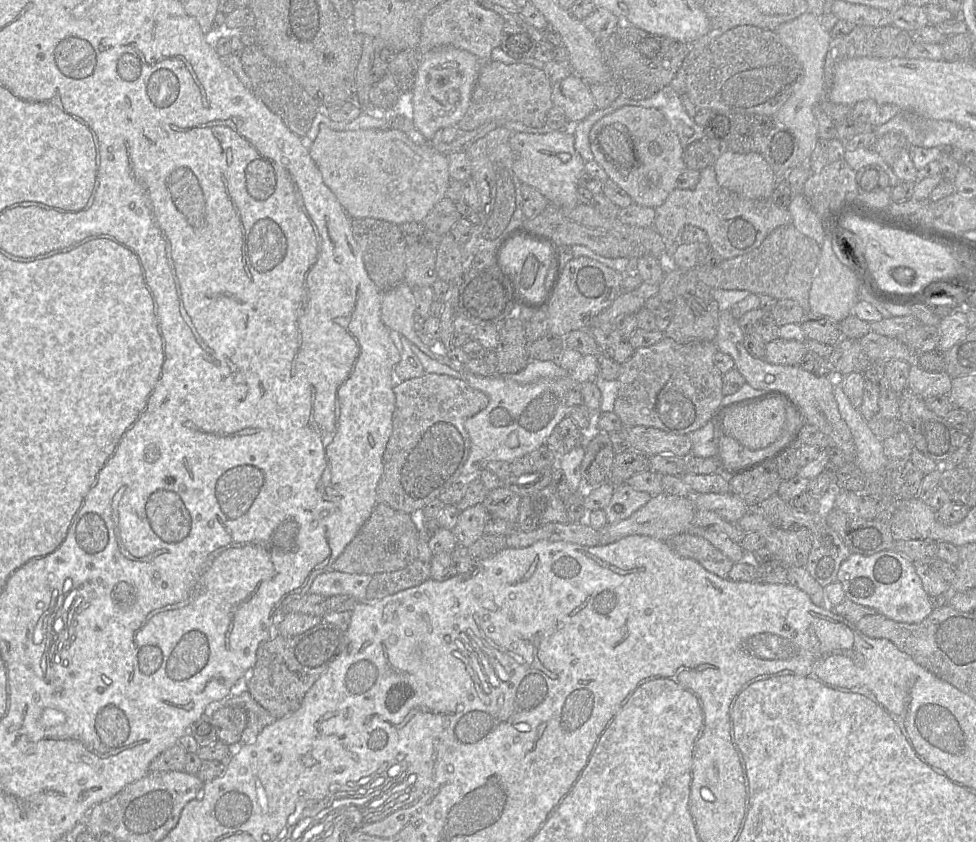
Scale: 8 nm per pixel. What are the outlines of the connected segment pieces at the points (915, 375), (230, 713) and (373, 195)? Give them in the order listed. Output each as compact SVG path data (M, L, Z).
M911 363L907 389L915 395L923 399L949 395L951 385L952 377L947 372L929 372L916 363Z
M237 704L223 705L213 713L212 722L218 740L235 748L241 744L242 734L248 723L247 710Z
M320 124L319 133L309 147L309 154L321 172L323 182L335 195L351 219L373 218L387 221L398 226L407 222L422 222L434 206L445 198L446 190L451 179L447 156L438 153L429 145L429 143L414 142L405 133L394 129L334 131L324 124Z

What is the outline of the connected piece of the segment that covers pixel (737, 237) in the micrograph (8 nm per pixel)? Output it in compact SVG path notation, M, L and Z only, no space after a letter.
M713 165L700 171L699 181L693 189L675 188L666 200L655 208L653 228L668 246L678 245L679 235L686 226L702 229L708 237L709 245L723 260L747 254L761 245L765 238L776 228L792 223L787 208L777 206L771 199L749 199L721 187L715 175Z

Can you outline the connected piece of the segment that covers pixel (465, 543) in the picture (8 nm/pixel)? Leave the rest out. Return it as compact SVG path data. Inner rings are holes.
M482 504L469 507L459 513L457 523L452 533L456 541L456 547L470 547L484 533L484 526L488 518L488 512Z

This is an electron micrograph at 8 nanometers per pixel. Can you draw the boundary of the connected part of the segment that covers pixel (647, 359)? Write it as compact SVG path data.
M663 337L649 347L635 349L633 355L621 364L618 393L613 409L623 427L648 426L670 434L689 435L712 420L723 398L723 374L713 361L717 351L714 342L680 344L668 337Z

